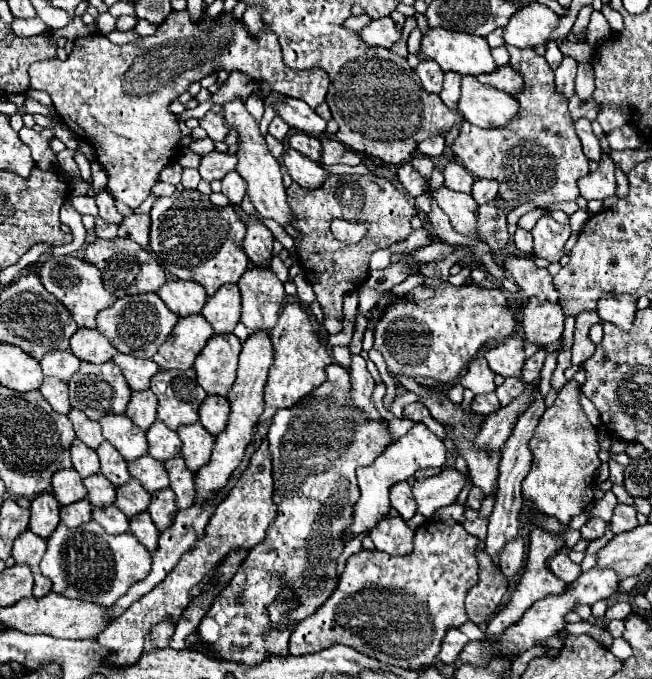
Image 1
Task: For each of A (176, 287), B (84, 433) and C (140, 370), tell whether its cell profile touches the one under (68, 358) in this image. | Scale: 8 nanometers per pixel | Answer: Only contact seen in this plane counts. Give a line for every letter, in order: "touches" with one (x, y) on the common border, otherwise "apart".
A: apart
B: apart
C: apart

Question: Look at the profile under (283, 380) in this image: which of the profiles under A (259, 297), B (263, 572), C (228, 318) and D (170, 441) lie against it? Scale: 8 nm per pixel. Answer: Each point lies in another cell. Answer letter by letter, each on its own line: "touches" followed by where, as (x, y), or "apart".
A: touches (278, 317)
B: touches (307, 394)
C: apart
D: apart

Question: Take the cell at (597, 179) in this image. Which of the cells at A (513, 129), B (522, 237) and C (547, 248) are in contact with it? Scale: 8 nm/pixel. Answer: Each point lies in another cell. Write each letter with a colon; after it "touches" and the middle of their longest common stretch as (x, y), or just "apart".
A: touches (578, 185)
B: apart
C: apart

